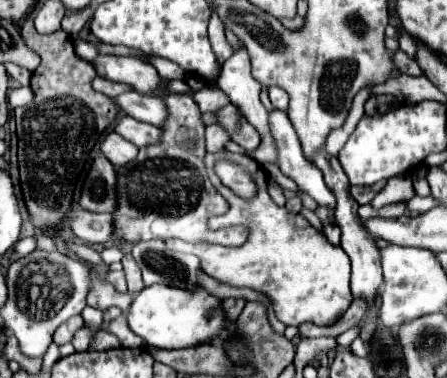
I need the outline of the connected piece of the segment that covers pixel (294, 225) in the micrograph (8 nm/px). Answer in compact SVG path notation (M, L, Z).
M223 151L225 159L237 161L239 165L247 167L259 187L257 195L251 201L245 201L237 197L231 189L221 185L219 177L213 173L215 161L223 159L213 155L205 155L205 167L207 175L213 183L213 187L219 187L219 193L227 199L229 213L211 217L209 229L221 229L229 225L247 225L251 235L245 245L239 249L229 249L223 245L211 245L211 243L185 243L175 241L171 249L179 249L183 253L193 253L201 261L201 269L231 287L249 287L253 291L261 291L269 297L273 311L277 319L285 325L299 327L307 321L311 323L335 323L339 315L345 313L345 309L351 305L353 297L349 291L349 257L341 247L331 245L323 235L319 235L309 221L303 215L291 215L285 207L279 207L273 203L273 199L267 193L267 175L247 155L235 155Z

